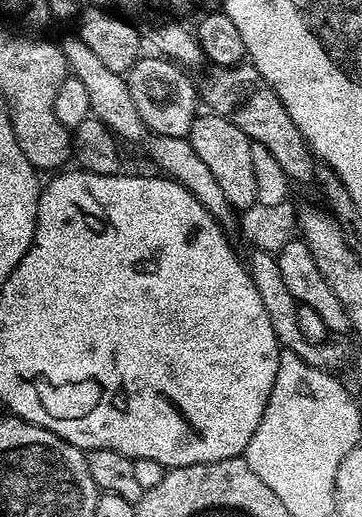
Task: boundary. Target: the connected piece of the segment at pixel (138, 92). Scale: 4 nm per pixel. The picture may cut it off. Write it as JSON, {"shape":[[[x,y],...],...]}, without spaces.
{"shape":[[[160,57],[145,58],[138,58],[136,65],[127,73],[131,101],[135,101],[135,109],[139,111],[139,117],[143,117],[150,131],[163,137],[184,139],[199,114],[198,88],[197,91],[193,88],[192,81],[185,76],[188,74],[178,64],[170,63],[168,59]]]}

